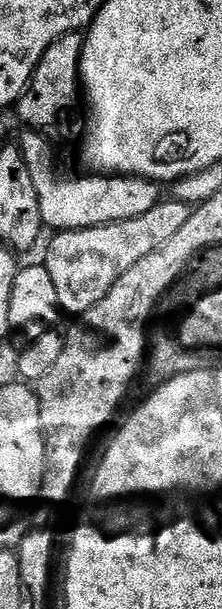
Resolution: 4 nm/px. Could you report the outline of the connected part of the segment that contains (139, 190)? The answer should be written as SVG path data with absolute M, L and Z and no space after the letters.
M24 132L18 139L38 191L38 208L49 231L85 230L114 224L118 220L132 220L150 212L162 201L161 183L150 178L134 178L127 174L97 174L83 172L77 178L56 178L56 162L52 159L52 146L40 132Z

